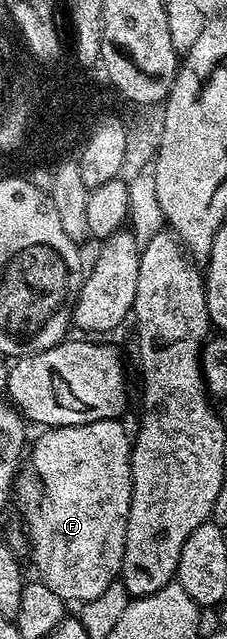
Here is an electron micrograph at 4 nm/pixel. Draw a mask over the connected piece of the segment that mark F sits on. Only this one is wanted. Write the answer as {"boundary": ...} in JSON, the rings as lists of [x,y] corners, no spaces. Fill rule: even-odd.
{"boundary":[[[105,419],[104,421],[92,421],[88,425],[72,425],[71,427],[55,427],[41,432],[42,436],[38,440],[33,440],[28,451],[28,463],[34,470],[34,475],[38,478],[38,496],[34,503],[26,503],[22,507],[22,515],[26,518],[26,535],[30,538],[30,559],[34,562],[34,567],[38,570],[37,578],[52,593],[56,593],[60,598],[74,603],[90,603],[93,599],[98,599],[110,586],[115,586],[116,580],[122,573],[122,562],[124,561],[124,545],[126,544],[126,530],[128,529],[128,513],[130,512],[130,502],[132,501],[132,477],[130,476],[130,448],[132,446],[131,436],[126,435],[126,427],[118,419]]]}

